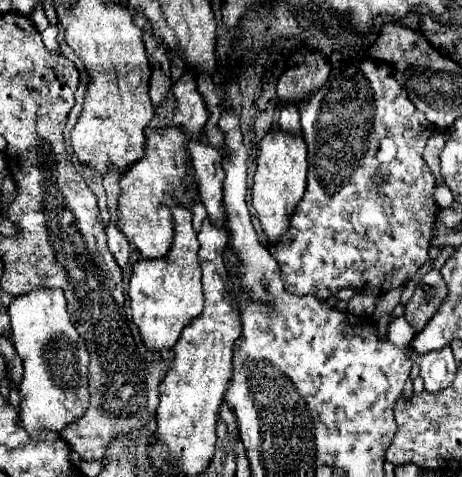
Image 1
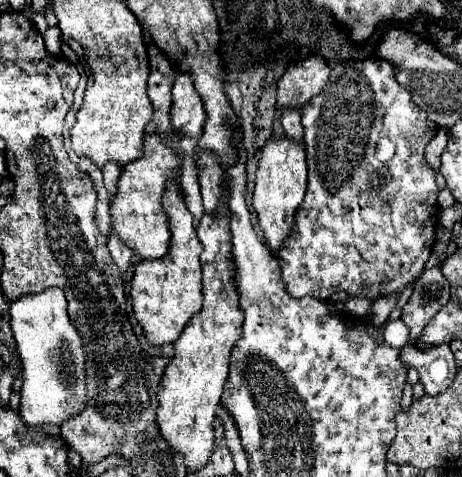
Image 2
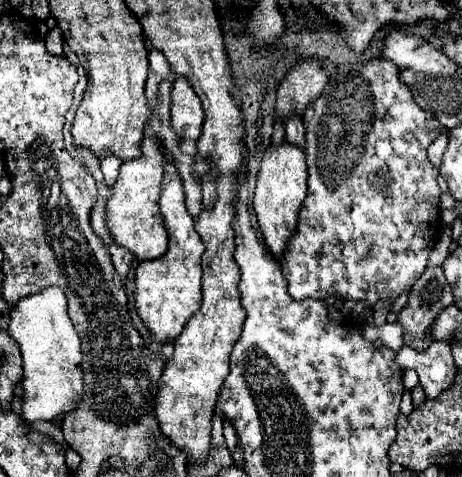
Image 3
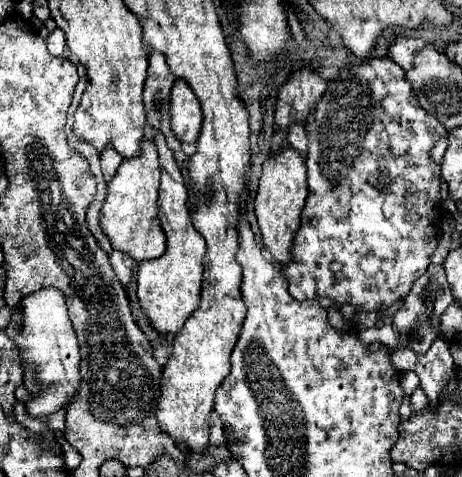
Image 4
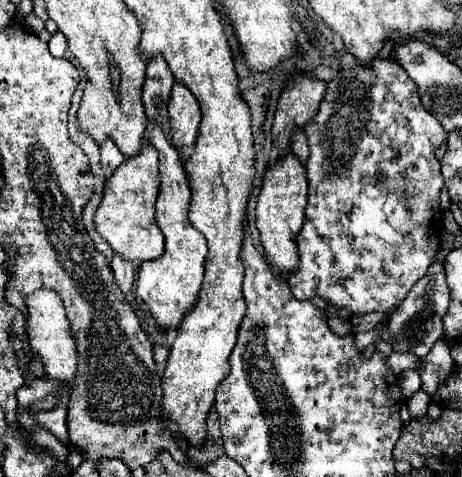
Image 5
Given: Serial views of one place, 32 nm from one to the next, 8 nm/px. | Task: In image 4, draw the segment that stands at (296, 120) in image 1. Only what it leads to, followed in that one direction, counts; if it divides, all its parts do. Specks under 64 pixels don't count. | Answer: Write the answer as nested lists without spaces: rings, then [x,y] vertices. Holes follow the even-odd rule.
[[[292,124],[292,126],[290,126],[288,142],[290,142],[290,146],[292,146],[296,152],[300,152],[302,158],[306,158],[308,148],[306,148],[306,134],[304,134],[304,126],[302,126],[302,124]]]

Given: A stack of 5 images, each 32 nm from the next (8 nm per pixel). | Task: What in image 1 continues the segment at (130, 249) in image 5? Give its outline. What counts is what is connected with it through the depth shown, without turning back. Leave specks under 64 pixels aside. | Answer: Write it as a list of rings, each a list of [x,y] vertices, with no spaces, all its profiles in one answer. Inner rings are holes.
[[[180,128],[164,130],[146,130],[146,148],[144,158],[130,164],[120,176],[120,198],[116,206],[116,226],[126,236],[130,246],[134,246],[142,258],[160,258],[166,256],[172,246],[172,216],[168,210],[170,194],[182,186],[182,204],[190,206],[190,196],[182,184],[186,174],[186,150],[182,142],[186,134]]]

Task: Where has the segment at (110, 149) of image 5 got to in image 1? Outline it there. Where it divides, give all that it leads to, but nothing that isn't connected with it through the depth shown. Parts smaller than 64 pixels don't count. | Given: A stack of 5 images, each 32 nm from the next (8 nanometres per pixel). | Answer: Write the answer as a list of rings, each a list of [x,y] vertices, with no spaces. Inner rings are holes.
[[[110,168],[106,174],[104,174],[104,188],[106,188],[106,194],[108,194],[108,208],[114,216],[114,208],[116,208],[116,198],[120,196],[118,192],[118,180],[120,180],[120,172]]]

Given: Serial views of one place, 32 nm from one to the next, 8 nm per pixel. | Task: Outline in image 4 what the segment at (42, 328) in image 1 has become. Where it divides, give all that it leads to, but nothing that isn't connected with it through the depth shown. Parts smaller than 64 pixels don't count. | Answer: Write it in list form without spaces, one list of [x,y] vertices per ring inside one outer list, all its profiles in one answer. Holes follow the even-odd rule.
[[[56,288],[38,290],[22,300],[22,330],[16,326],[16,318],[12,322],[12,338],[20,344],[26,360],[24,370],[24,386],[34,392],[38,384],[42,384],[42,392],[26,404],[26,410],[30,416],[38,418],[42,414],[52,414],[58,408],[66,406],[70,398],[78,390],[80,382],[80,352],[78,352],[78,340],[72,328],[72,322],[66,312],[64,296]]]

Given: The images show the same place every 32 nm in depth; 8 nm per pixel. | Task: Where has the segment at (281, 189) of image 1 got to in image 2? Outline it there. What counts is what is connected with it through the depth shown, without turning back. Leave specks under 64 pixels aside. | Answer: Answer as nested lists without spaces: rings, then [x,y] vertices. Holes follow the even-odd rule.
[[[280,138],[280,140],[268,140],[262,158],[258,162],[258,172],[256,172],[256,190],[254,190],[254,200],[252,206],[258,214],[258,224],[264,232],[266,244],[272,252],[284,244],[284,236],[292,230],[292,220],[296,216],[296,208],[300,208],[306,192],[306,152],[304,144]]]

